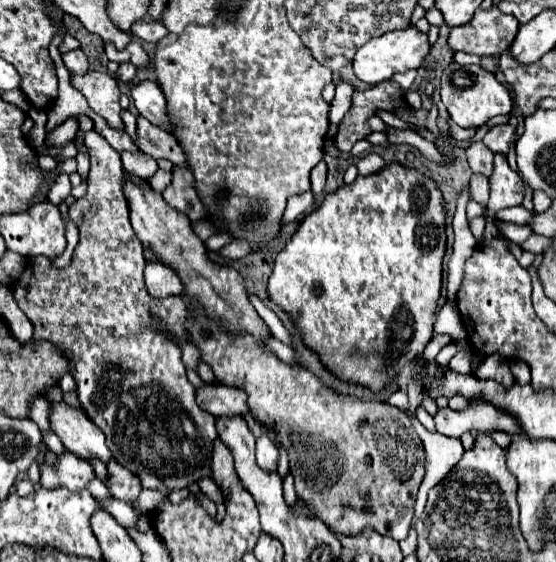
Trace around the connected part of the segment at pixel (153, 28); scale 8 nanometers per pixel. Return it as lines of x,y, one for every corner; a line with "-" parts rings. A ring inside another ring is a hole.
150,16
134,22
134,26
130,28
130,32
132,32
134,36
138,36
140,40
144,40
144,42
154,42
154,44
156,44
162,36
166,36
164,24
162,24
160,20
150,18

